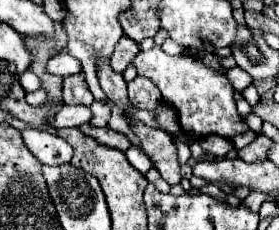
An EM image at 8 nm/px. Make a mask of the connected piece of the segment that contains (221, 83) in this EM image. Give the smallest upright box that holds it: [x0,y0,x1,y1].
[134,46,246,138]

